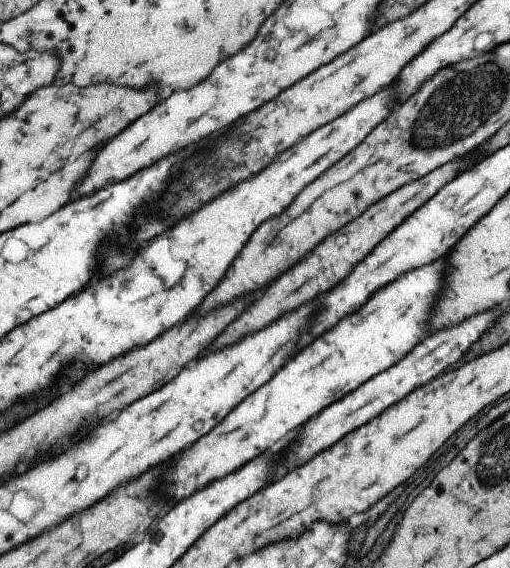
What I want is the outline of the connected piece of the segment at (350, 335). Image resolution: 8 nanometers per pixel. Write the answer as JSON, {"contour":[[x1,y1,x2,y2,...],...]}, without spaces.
{"contour":[[447,256,400,275,323,337,306,341,305,345,313,343,297,353,267,385,241,401,241,405,237,405,237,409,233,409,233,413,229,413,211,433,201,437,197,445,185,449,185,453,165,469,161,475,165,487,159,497,171,495,175,501,181,501,211,481,237,471,241,465,265,453,273,443,281,441,289,431,300,428,313,415,339,401,373,375,401,361,401,357,431,331,428,319,435,311,437,301,443,299,441,292,446,287,445,260]]}

